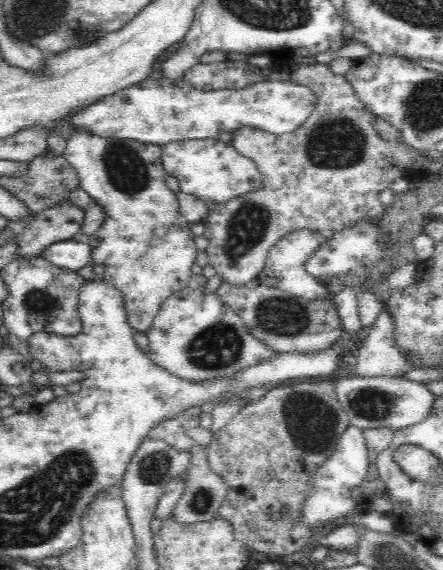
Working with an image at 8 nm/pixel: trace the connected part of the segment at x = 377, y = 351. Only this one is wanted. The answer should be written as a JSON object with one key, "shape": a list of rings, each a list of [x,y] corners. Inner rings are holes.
{"shape":[[[383,311],[373,325],[372,330],[359,337],[367,339],[367,343],[359,349],[355,365],[349,365],[350,375],[357,379],[403,379],[414,369],[424,367],[413,361],[407,352],[393,346],[394,323],[390,312]]]}

